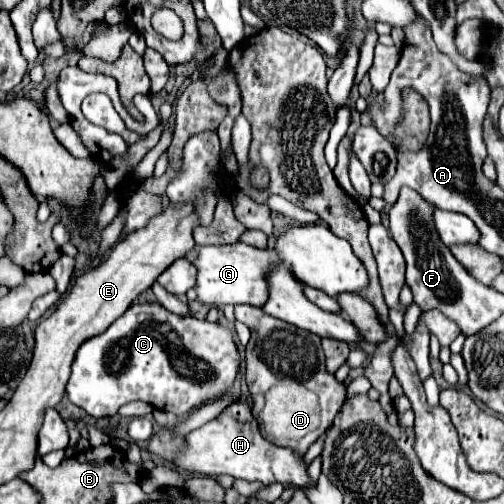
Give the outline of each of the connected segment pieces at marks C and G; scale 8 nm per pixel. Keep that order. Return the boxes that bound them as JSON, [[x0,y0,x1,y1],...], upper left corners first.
[[66,303,240,417],[192,243,280,307]]

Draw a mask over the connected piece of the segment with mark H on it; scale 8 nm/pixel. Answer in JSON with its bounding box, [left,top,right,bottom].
[172,401,308,487]

